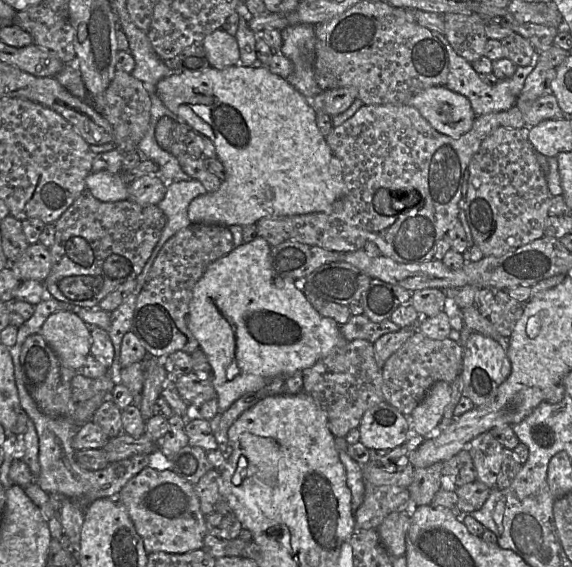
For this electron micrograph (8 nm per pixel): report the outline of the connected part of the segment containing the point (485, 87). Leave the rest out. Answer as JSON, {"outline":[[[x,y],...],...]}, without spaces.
{"outline":[[[442,45],[445,48],[449,61],[449,74],[445,87],[450,91],[466,97],[470,101],[471,107],[477,117],[511,109],[516,104],[517,99],[523,90],[527,76],[532,72],[538,61],[538,56],[535,54],[534,61],[532,61],[529,66],[517,66],[517,69],[511,78],[500,80],[496,84],[491,84],[484,82],[481,79],[480,74],[473,69],[471,63],[456,54],[450,45]]]}

